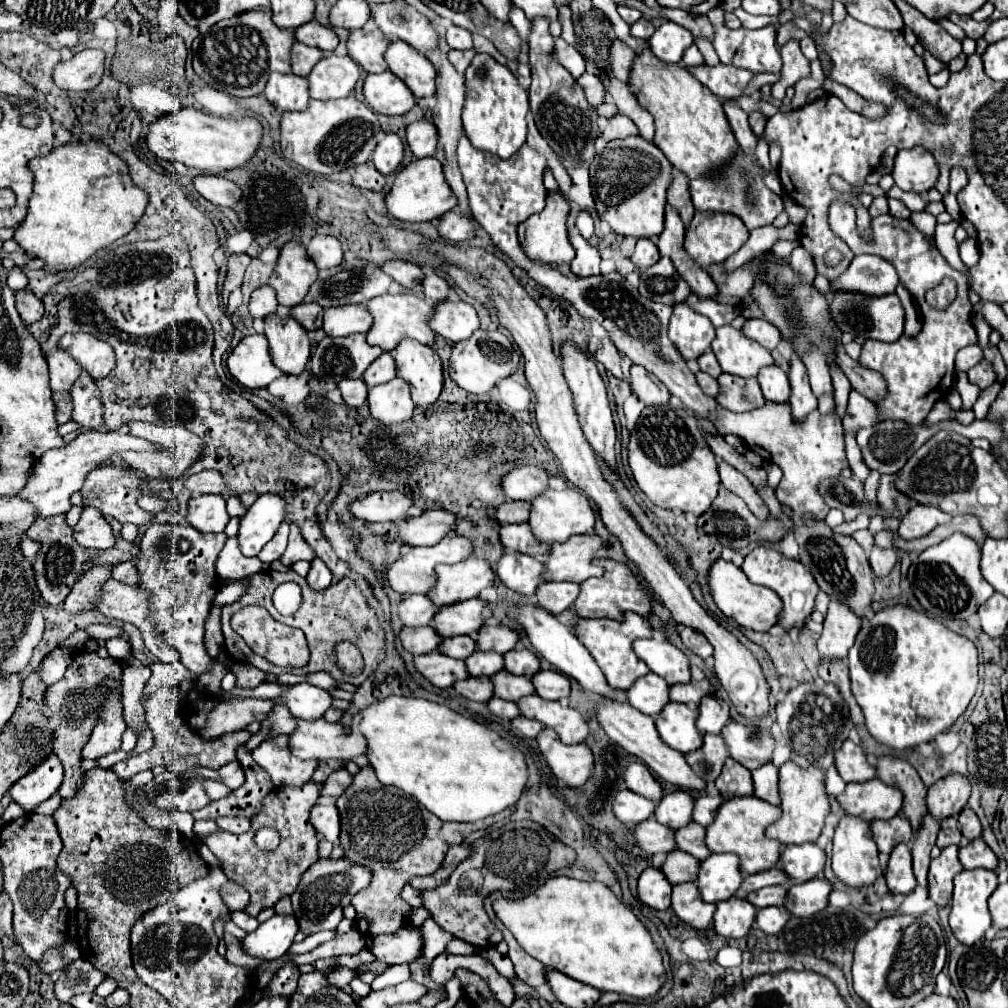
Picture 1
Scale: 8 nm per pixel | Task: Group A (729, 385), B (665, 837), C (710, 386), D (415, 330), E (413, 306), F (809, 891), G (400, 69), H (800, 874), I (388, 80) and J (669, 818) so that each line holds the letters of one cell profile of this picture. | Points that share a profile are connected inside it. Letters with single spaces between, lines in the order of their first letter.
A
B
C
D E
F
G
H
I
J

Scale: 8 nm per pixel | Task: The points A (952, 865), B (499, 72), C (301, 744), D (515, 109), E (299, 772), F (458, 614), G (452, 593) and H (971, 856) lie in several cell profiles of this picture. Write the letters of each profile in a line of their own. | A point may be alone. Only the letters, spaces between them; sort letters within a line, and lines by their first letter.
A
B D
C
E
F
G
H

